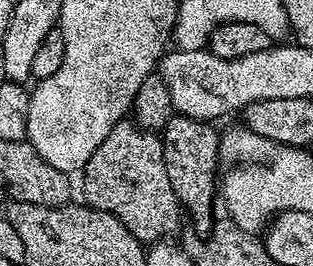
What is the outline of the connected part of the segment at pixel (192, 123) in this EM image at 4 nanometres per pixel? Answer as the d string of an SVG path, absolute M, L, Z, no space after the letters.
M179 113L173 114L172 120L164 126L164 160L166 161L166 177L170 177L170 185L174 189L181 208L192 218L191 226L197 235L204 237L212 230L212 202L218 199L218 171L220 161L221 132L215 131L211 122L202 119L191 119Z

